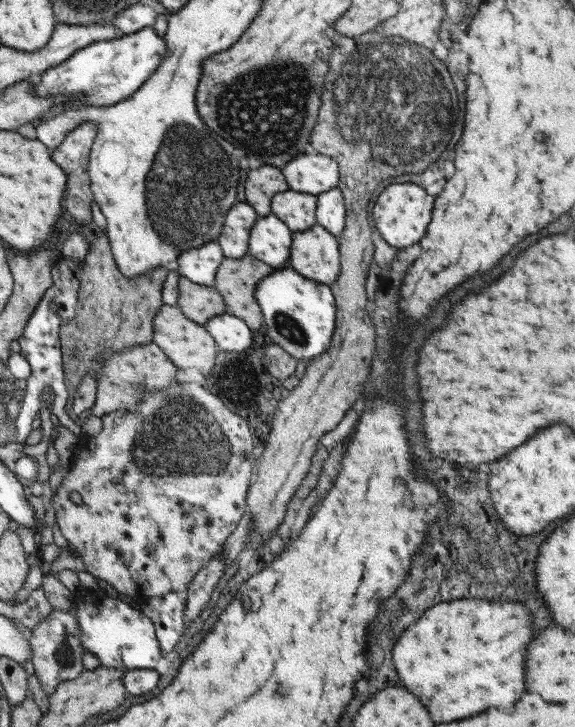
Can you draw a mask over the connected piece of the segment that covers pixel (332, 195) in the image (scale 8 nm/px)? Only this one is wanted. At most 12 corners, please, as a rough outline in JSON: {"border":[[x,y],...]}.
{"border":[[336,187],[316,196],[316,222],[338,237],[346,207]]}

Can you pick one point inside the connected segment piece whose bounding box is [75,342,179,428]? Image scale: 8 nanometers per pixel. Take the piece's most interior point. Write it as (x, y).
(128, 374)

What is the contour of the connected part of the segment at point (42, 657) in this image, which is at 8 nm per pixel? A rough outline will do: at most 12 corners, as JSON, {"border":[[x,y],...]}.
{"border":[[52,608],[28,632],[48,697],[78,678],[85,650],[73,612]]}

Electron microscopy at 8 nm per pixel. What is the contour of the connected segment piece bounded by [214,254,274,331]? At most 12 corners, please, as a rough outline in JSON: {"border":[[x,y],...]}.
{"border":[[249,254],[224,257],[214,287],[225,313],[252,331],[265,321],[256,286],[274,268]]}

